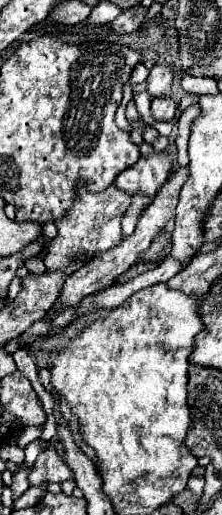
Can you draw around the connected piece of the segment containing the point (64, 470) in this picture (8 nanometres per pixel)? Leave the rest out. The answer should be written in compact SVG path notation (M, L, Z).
M49 447L47 453L41 453L37 457L28 479L31 485L41 485L47 481L63 483L67 479L73 479L73 471L69 471L69 465L57 455L57 451L53 447Z

